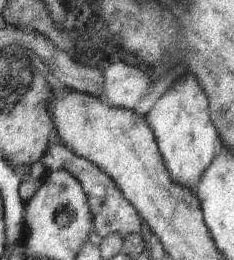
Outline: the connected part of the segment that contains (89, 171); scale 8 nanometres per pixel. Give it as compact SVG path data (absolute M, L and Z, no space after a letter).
M52 143L46 148L45 154L39 162L43 164L41 168L44 172L66 170L73 180L80 182L88 198L91 216L93 217L93 230L100 237L118 234L124 240L130 234L142 235L142 222L137 211L126 201L122 192L120 192L114 185L114 182L98 166L73 154L64 145L60 146L60 144Z

